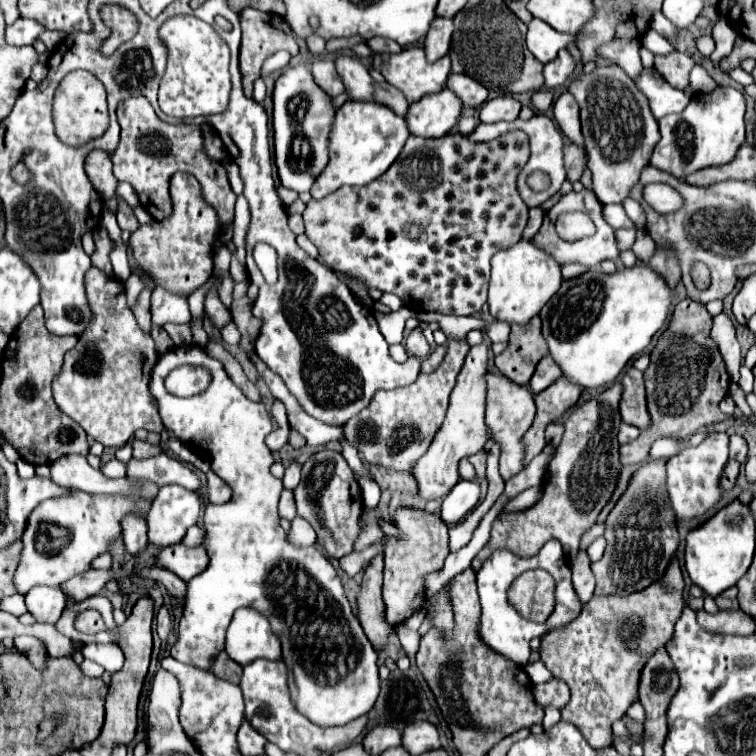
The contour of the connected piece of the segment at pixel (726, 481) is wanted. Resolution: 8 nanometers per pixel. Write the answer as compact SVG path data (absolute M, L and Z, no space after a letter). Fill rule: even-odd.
M728 460L728 464L726 464L726 468L724 468L724 476L720 476L720 482L722 482L722 490L724 492L728 492L728 490L732 490L732 486L736 484L736 478L738 478L738 468L740 468L740 464L736 462L736 460Z

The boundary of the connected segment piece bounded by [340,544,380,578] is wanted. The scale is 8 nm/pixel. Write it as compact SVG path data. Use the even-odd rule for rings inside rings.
M372 544L372 546L366 548L364 552L350 552L348 556L344 556L344 558L340 560L340 568L342 568L350 578L356 576L356 574L368 564L368 560L374 558L374 554L378 554L378 546L380 546L380 544Z

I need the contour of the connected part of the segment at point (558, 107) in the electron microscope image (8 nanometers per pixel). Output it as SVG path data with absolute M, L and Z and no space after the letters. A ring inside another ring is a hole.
M570 92L560 94L560 98L554 102L554 118L562 130L562 134L574 142L576 146L584 148L584 138L580 132L580 118L578 118L578 104Z

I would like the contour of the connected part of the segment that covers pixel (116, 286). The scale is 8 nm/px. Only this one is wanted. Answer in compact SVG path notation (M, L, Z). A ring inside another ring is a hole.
M92 266L84 276L84 286L92 308L92 320L80 334L78 344L64 356L62 372L52 384L54 400L92 440L118 448L132 440L134 432L140 428L150 432L164 430L148 390L150 372L158 360L158 352L152 338L138 328L132 310L126 306L124 288L116 278L108 278Z

